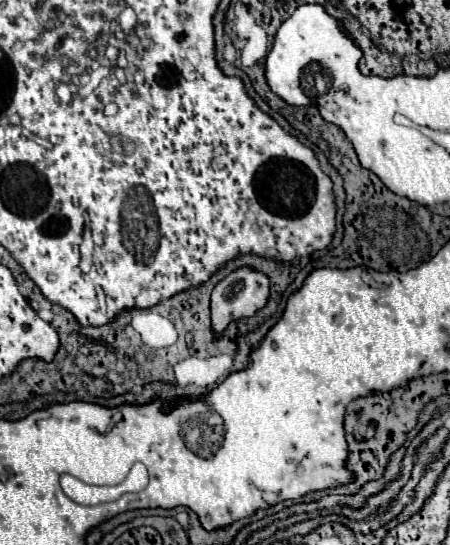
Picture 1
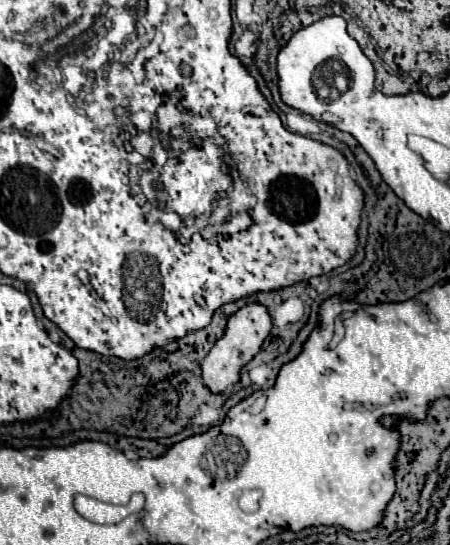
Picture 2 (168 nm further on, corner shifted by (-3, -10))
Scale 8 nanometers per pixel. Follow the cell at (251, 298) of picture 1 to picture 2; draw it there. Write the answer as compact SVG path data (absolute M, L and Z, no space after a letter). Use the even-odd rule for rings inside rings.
M251 303L251 305L243 307L243 309L239 309L237 313L233 313L229 317L229 321L227 321L225 335L215 343L215 347L209 351L209 355L201 363L205 387L211 393L221 395L225 389L239 383L241 381L241 369L261 351L261 345L263 345L265 337L269 335L271 327L273 327L271 317L269 317L267 309L263 305L259 305L259 303Z

